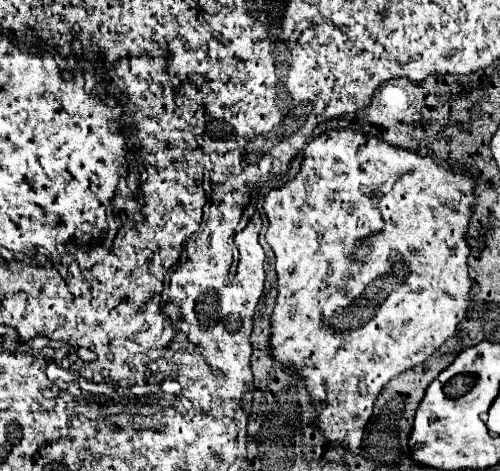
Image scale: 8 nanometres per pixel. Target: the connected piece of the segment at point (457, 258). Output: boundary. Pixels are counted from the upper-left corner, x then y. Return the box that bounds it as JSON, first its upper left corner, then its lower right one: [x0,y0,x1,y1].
[263,130,473,454]

